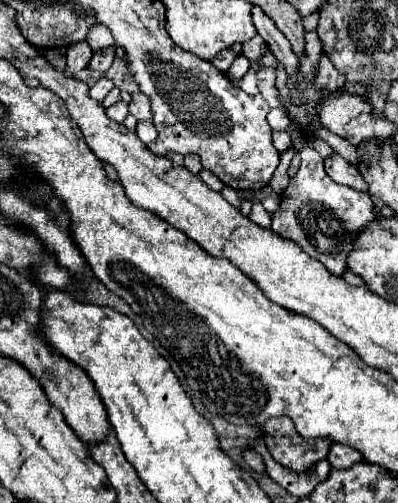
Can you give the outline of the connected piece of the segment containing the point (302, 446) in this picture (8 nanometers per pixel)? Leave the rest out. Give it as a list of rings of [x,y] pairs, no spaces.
[[[272,417],[262,425],[264,437],[266,437],[266,447],[270,449],[272,457],[296,471],[308,471],[318,463],[320,459],[326,459],[328,449],[332,441],[328,439],[304,439],[296,433],[292,421],[288,417]]]

